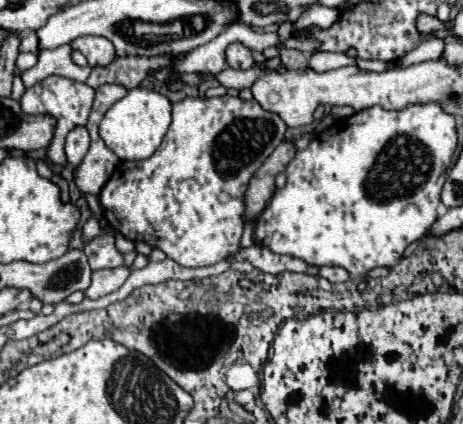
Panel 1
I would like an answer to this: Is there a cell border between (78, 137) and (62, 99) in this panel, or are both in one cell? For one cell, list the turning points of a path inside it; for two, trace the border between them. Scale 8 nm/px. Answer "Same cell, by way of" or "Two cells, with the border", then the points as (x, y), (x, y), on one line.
Two cells, with the border (69, 164), (67, 160), (67, 155), (65, 154), (66, 137), (74, 127), (77, 127), (78, 125), (86, 126)

